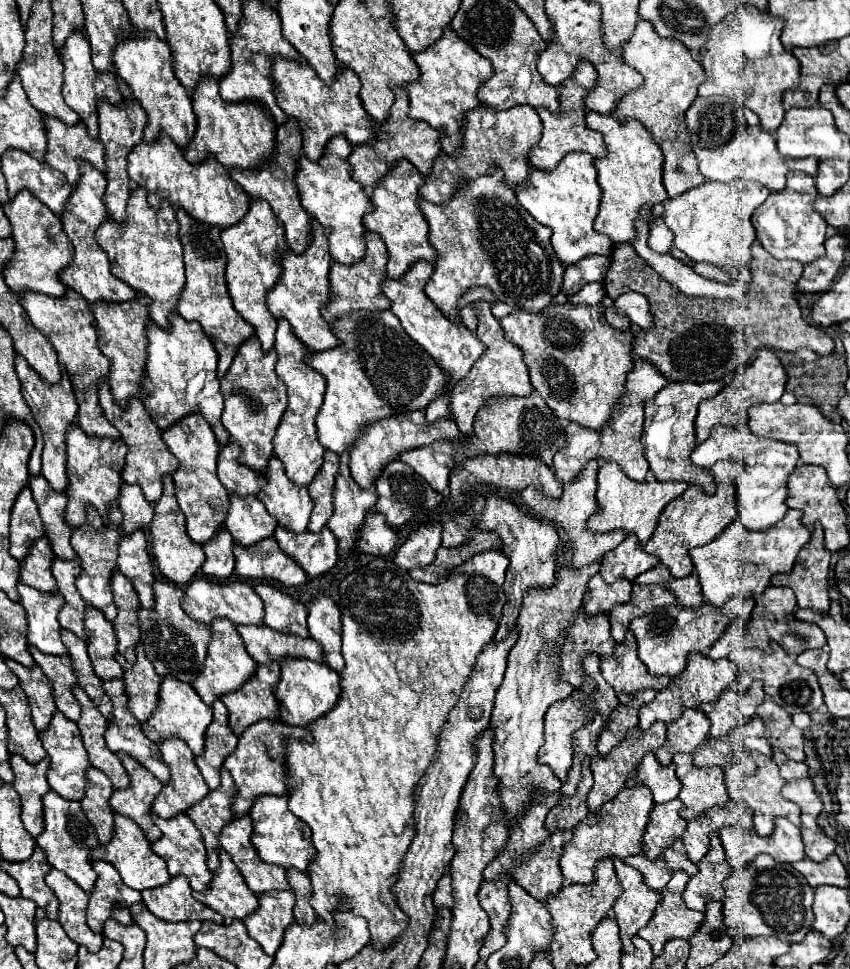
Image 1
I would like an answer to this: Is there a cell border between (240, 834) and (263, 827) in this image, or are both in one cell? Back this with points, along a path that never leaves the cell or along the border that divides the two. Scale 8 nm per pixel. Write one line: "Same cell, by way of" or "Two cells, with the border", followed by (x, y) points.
Two cells, with the border (250, 814), (253, 821), (253, 833), (250, 837), (253, 848), (256, 849), (262, 861), (265, 861), (267, 864), (279, 865), (279, 868), (287, 870)

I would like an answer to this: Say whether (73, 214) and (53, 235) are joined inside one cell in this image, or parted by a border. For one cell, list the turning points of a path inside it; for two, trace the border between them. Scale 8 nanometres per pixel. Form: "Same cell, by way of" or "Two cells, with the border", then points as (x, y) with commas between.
Two cells, with the border (59, 216), (62, 222), (62, 229), (68, 236), (73, 248), (72, 261), (58, 273), (60, 281), (67, 288)

